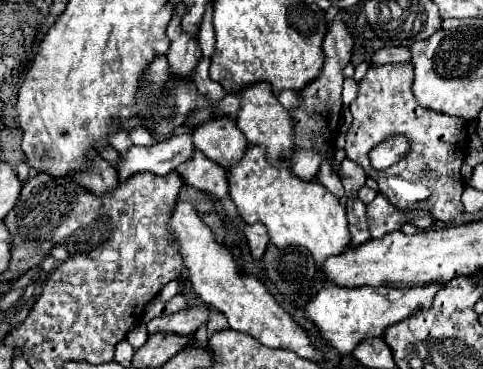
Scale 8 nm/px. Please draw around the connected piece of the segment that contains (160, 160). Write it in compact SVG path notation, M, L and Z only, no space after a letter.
M175 135L169 141L163 143L153 143L147 147L137 147L131 145L125 155L121 155L117 173L119 180L125 181L129 175L149 171L155 175L167 175L171 173L177 165L187 161L193 155L193 143L191 135Z

